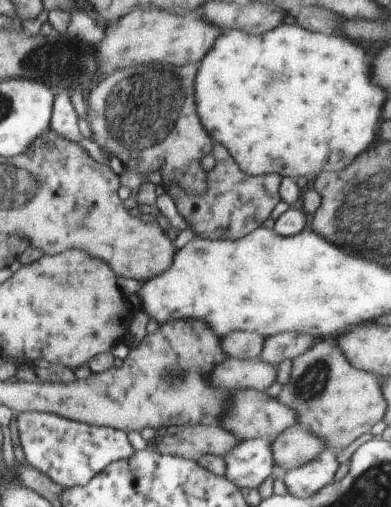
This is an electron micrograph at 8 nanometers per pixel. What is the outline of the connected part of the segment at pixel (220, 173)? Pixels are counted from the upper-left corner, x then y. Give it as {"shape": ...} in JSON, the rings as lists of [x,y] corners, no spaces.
{"shape":[[[214,142],[212,153],[216,166],[207,173],[206,195],[190,195],[178,185],[170,185],[169,195],[178,213],[196,235],[212,240],[244,237],[270,218],[274,207],[280,201],[279,189],[283,177],[268,173],[259,176],[248,175],[220,143]]]}

